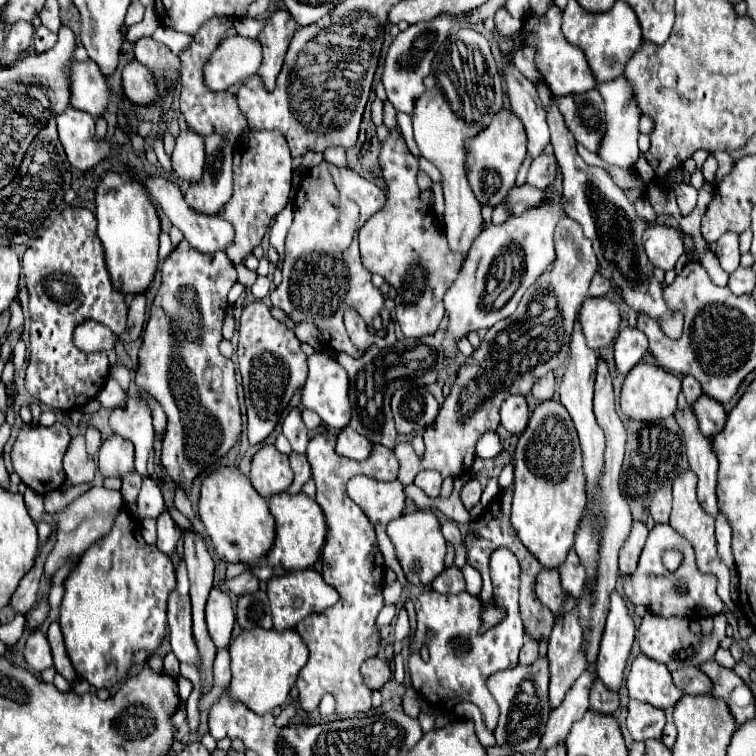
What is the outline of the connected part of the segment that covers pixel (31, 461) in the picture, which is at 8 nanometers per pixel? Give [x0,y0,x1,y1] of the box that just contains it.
[11,422,71,494]

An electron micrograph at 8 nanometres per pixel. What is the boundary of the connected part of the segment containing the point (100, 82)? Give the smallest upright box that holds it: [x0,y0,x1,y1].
[69,62,109,116]

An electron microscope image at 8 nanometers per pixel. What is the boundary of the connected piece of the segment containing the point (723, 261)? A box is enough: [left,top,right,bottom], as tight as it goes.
[715,232,739,272]

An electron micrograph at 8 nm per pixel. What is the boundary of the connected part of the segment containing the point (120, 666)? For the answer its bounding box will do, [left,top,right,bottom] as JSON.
[59,510,173,688]

